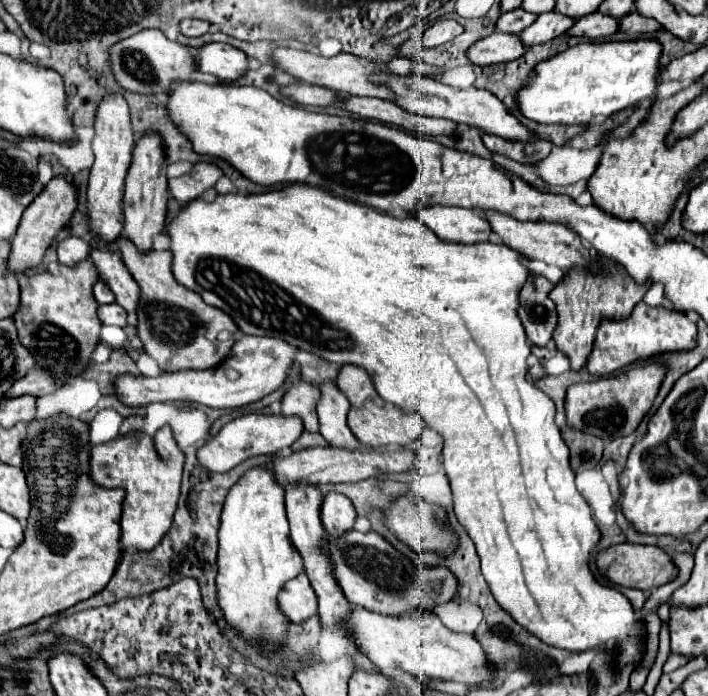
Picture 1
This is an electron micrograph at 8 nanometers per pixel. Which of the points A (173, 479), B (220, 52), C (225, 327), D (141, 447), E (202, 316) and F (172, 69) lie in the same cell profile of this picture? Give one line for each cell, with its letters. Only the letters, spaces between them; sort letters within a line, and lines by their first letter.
A D
B
C E
F

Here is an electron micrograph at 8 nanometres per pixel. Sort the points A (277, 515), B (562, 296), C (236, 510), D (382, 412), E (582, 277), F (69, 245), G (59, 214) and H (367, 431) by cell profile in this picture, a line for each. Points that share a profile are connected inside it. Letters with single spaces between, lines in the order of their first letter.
A C
B E
D H
F
G

